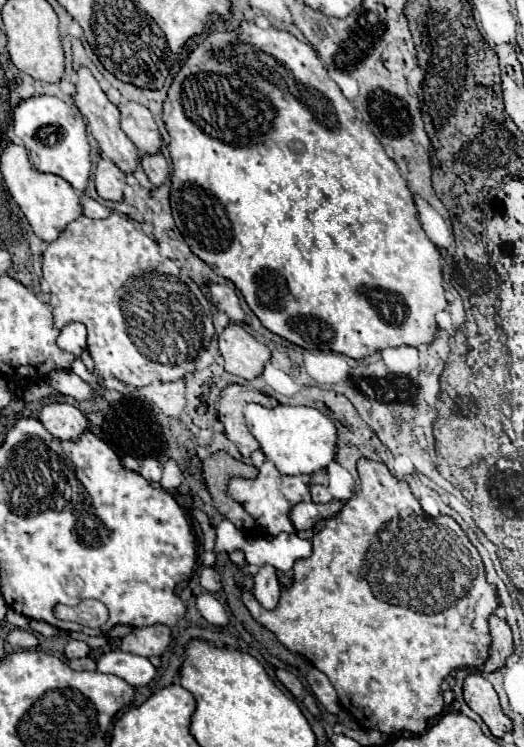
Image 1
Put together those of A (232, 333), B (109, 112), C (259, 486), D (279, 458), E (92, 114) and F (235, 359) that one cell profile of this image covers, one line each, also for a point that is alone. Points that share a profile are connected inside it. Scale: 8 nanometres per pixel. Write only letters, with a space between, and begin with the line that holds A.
A F
B E
C
D

